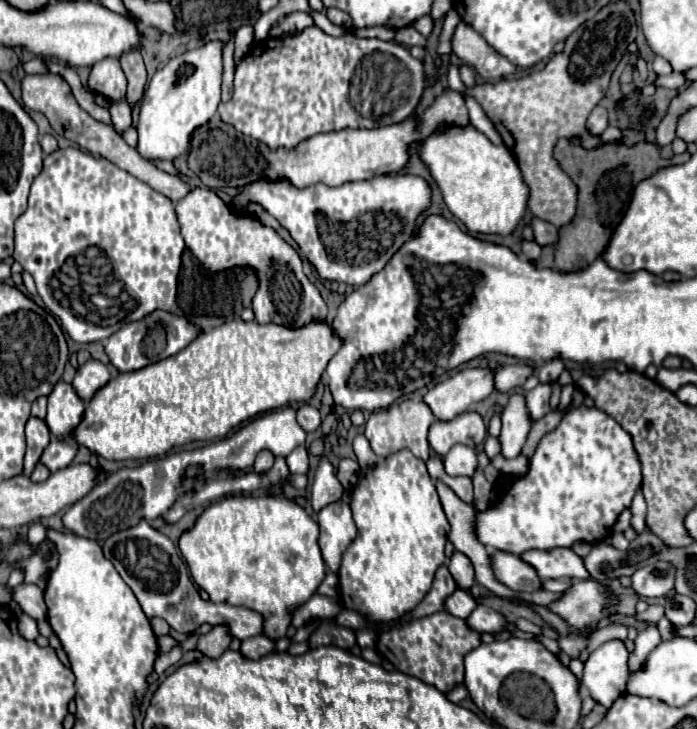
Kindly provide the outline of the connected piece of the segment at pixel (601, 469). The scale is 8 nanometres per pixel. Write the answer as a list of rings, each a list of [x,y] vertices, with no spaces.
[[[580,406],[566,412],[556,430],[542,436],[526,476],[512,476],[508,486],[498,488],[498,500],[486,510],[476,510],[474,532],[484,546],[492,546],[510,554],[524,554],[526,550],[570,548],[574,542],[596,544],[610,536],[622,510],[630,508],[636,490],[642,484],[640,458],[632,446],[630,434],[612,416],[598,408]]]

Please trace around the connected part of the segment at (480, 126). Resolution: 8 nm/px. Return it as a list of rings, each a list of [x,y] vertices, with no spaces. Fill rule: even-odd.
[[[461,94],[466,102],[466,107],[469,113],[470,123],[480,132],[485,134],[489,140],[495,145],[503,144],[502,138],[498,131],[496,130],[494,124],[486,116],[482,107],[478,104],[476,100]]]

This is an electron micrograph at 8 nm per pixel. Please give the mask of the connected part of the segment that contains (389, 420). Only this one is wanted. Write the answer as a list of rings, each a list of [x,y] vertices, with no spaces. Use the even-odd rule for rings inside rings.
[[[408,398],[408,400],[402,400],[386,410],[380,410],[380,412],[374,412],[368,420],[366,420],[366,438],[372,446],[372,450],[378,454],[378,456],[390,456],[392,452],[398,452],[398,450],[404,450],[408,448],[416,458],[420,460],[428,460],[430,458],[430,445],[428,442],[428,431],[430,424],[434,422],[434,414],[432,410],[428,408],[428,404],[424,404],[422,398]]]

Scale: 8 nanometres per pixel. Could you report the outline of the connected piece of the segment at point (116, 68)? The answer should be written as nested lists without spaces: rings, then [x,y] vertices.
[[[116,58],[102,60],[100,64],[94,64],[86,82],[86,88],[90,92],[102,94],[110,102],[120,102],[126,98],[126,76],[122,72],[122,66]]]

